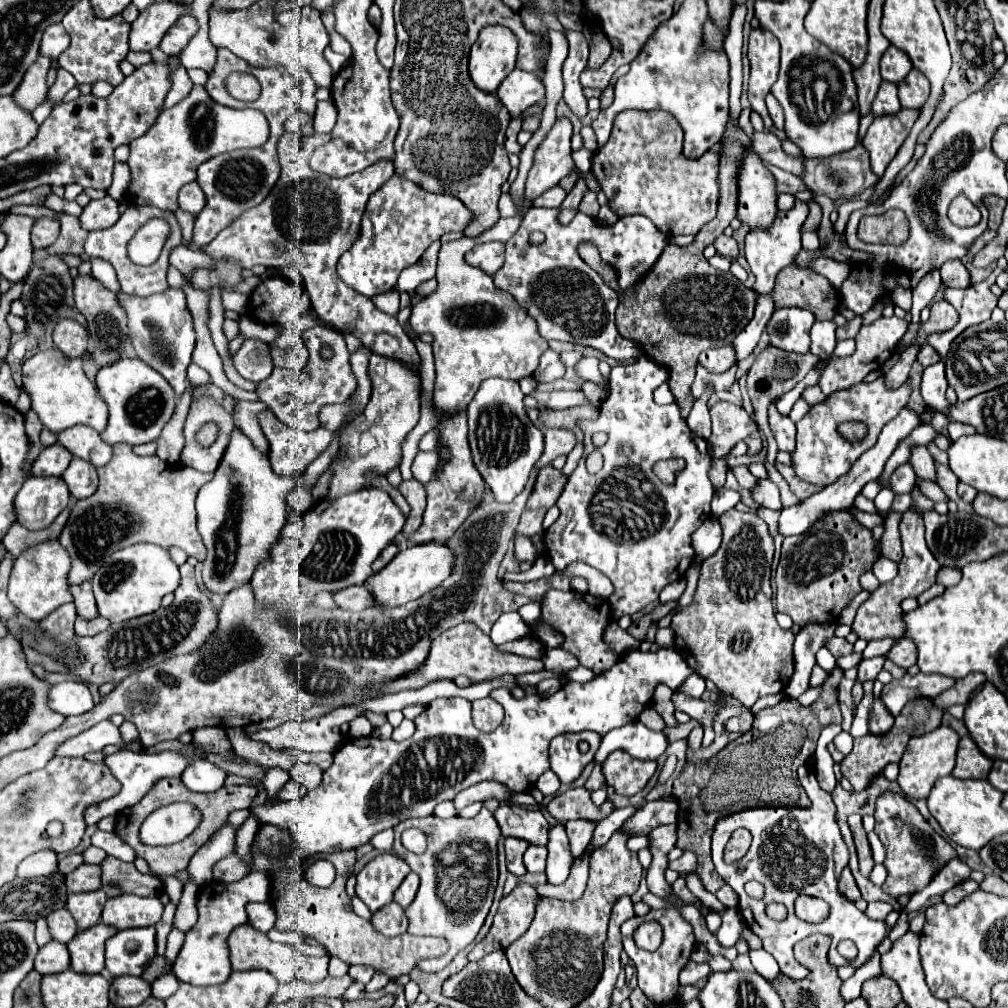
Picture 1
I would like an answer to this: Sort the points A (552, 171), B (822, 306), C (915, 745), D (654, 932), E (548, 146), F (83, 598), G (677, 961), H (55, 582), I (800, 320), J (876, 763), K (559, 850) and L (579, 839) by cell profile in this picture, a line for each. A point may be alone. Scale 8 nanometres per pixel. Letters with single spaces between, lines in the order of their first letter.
A E
B
C
D
F
G
H
I
J
K
L

